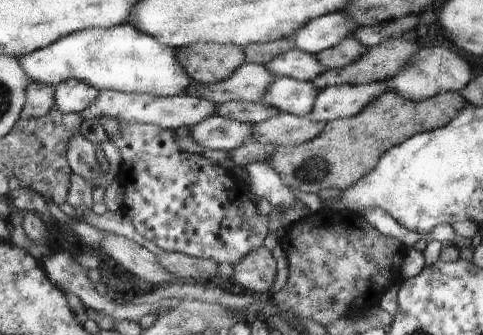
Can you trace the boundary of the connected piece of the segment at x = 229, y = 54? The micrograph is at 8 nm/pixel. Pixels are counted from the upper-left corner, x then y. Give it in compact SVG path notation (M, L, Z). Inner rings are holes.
M200 42L176 50L178 59L193 81L204 84L224 81L245 63L242 46L234 44Z

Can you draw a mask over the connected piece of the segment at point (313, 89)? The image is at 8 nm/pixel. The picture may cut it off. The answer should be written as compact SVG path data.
M276 77L264 94L264 104L278 108L280 113L306 117L315 109L321 89L313 81Z

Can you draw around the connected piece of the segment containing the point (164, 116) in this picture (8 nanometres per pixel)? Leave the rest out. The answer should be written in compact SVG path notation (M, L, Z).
M101 91L100 96L89 106L81 117L85 120L108 116L116 118L119 122L142 122L142 124L152 124L162 126L166 130L175 131L177 128L186 128L200 125L206 118L216 115L216 103L209 99L200 98L192 94L184 96L160 97L146 93L127 93L122 91Z

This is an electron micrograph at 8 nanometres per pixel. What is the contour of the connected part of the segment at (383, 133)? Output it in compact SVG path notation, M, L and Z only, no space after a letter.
M394 90L388 91L360 114L326 122L326 130L322 130L322 134L313 141L292 147L276 145L271 166L287 187L304 194L316 194L332 188L344 192L354 186L354 182L370 174L370 170L378 166L382 154L410 137L448 125L466 105L465 96L459 92L437 94L436 97L416 101L402 98L402 94L396 94Z

